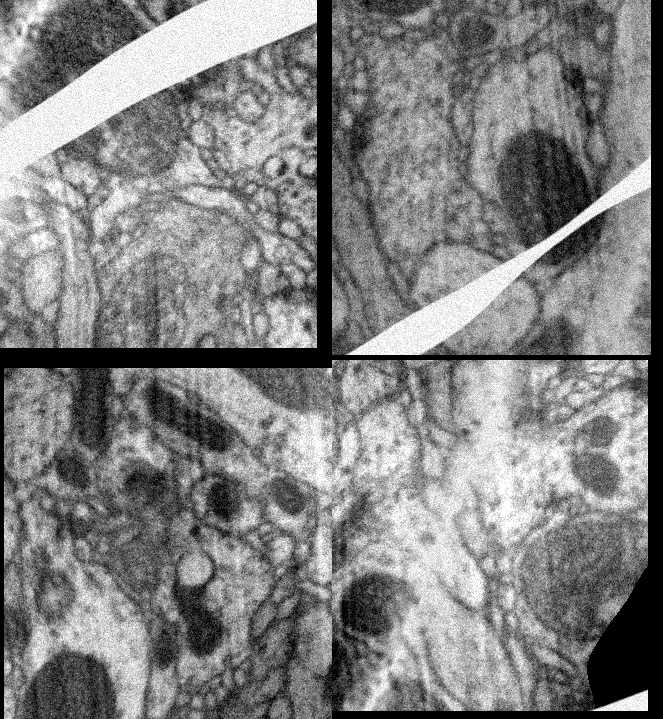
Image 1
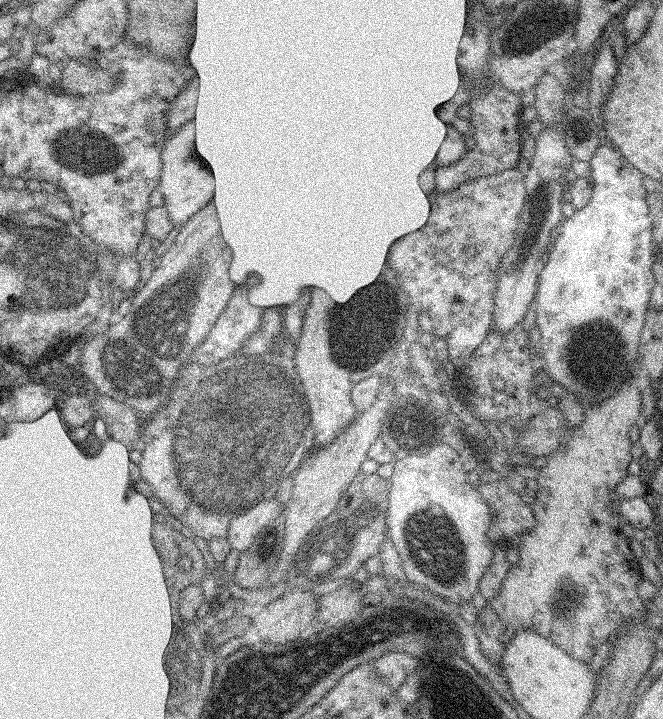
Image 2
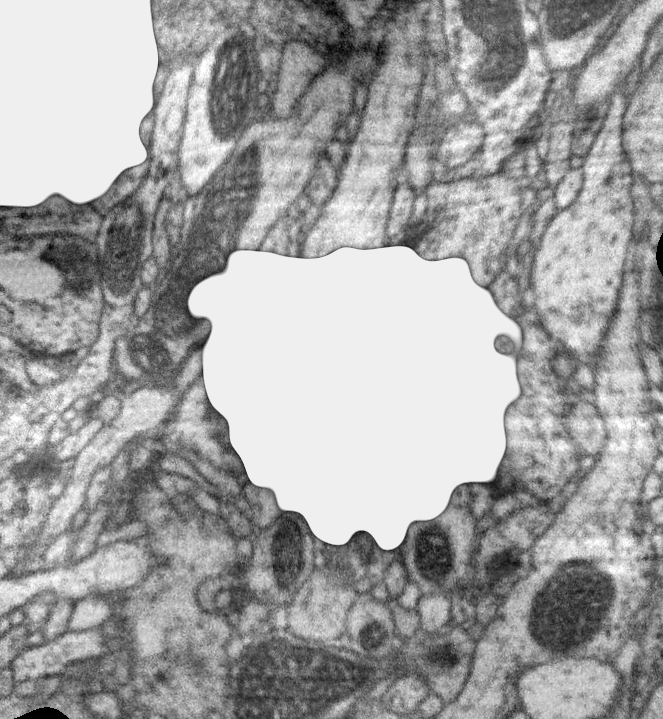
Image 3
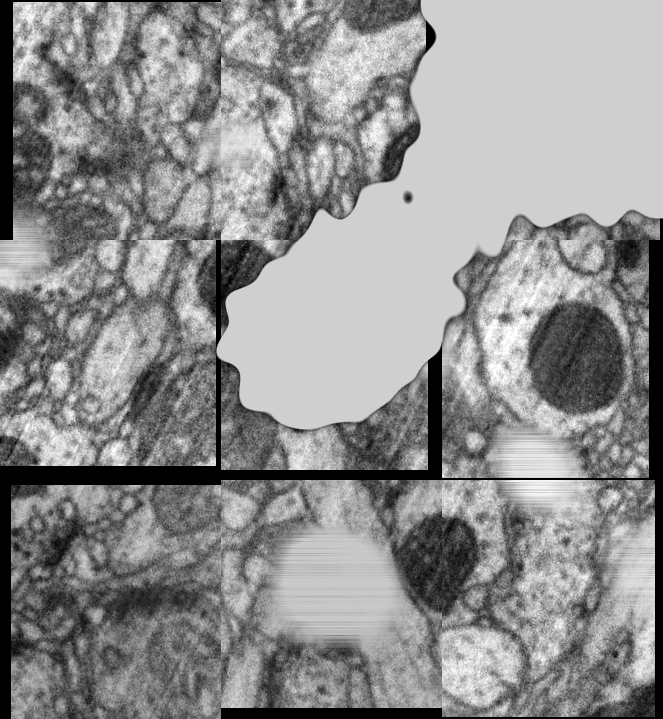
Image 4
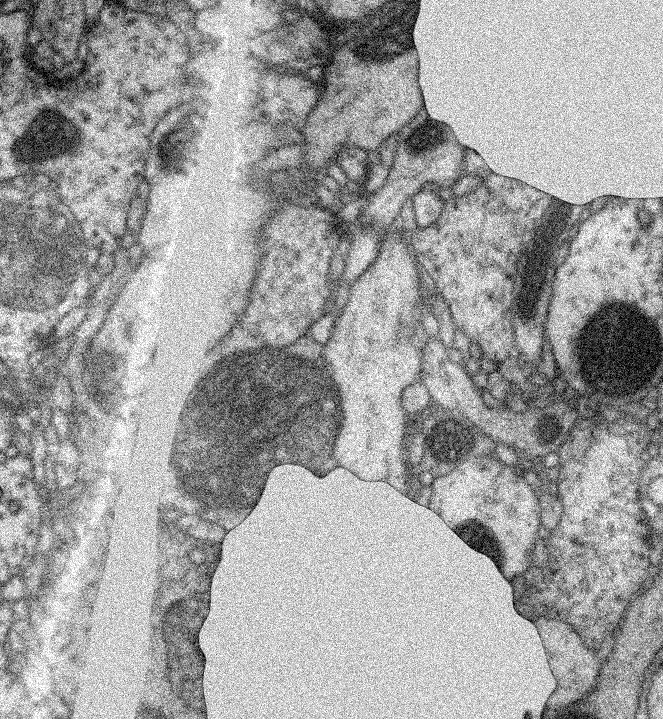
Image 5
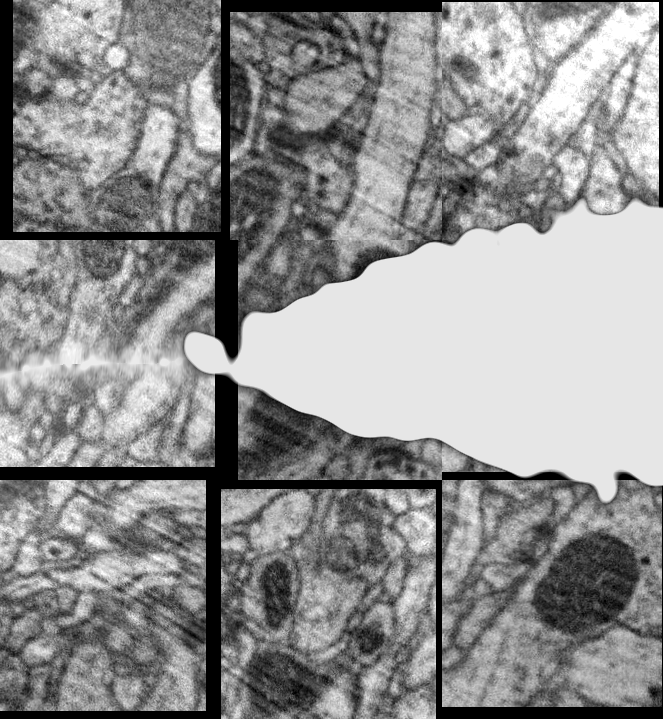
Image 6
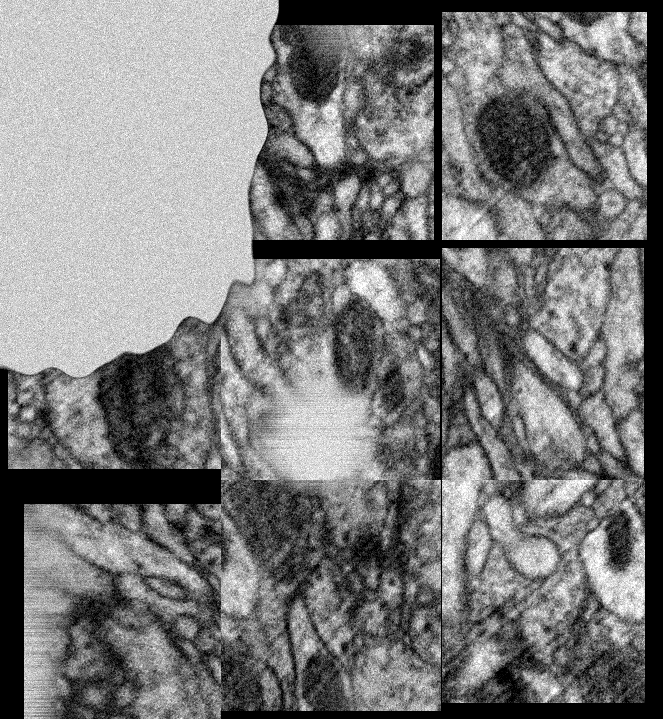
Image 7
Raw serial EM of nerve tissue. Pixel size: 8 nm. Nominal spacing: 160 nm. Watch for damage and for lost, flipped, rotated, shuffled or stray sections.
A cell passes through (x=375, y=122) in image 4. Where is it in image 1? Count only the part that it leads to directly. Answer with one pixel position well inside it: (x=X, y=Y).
(x=218, y=503)

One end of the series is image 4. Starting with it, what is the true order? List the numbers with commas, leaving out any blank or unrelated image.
4, 1, 5, 2, 3, 6, 7

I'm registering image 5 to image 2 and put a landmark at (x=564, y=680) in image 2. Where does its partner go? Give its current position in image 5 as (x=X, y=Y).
(x=583, y=666)

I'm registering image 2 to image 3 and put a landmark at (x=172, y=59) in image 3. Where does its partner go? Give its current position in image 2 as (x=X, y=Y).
(x=176, y=86)

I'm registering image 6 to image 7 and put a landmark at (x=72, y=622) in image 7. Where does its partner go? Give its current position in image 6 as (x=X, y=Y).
(x=168, y=582)

